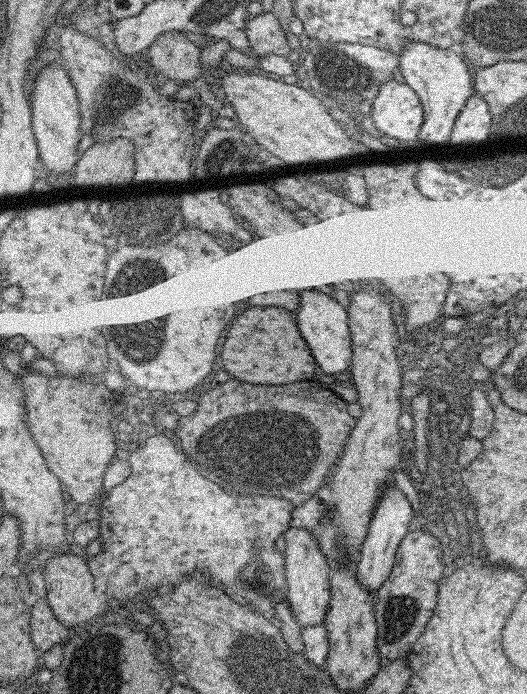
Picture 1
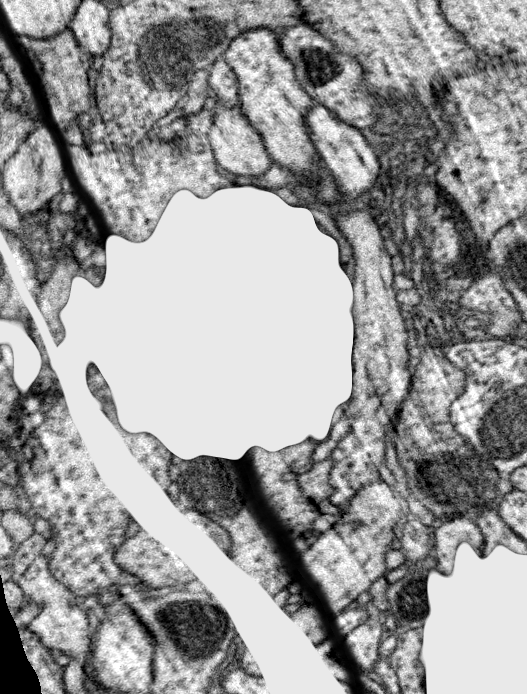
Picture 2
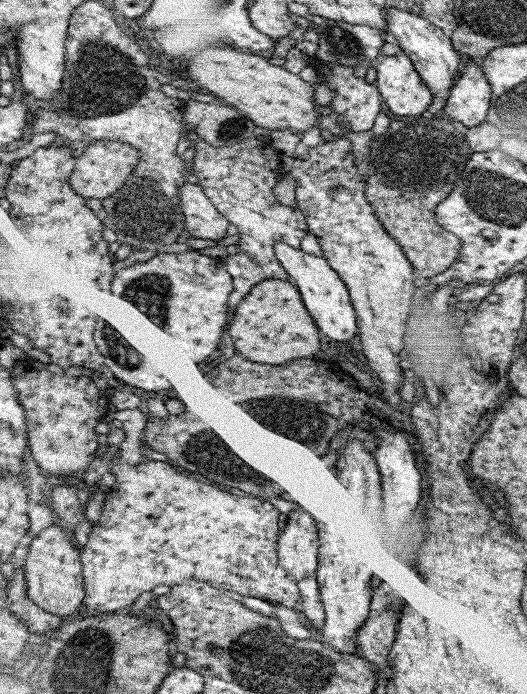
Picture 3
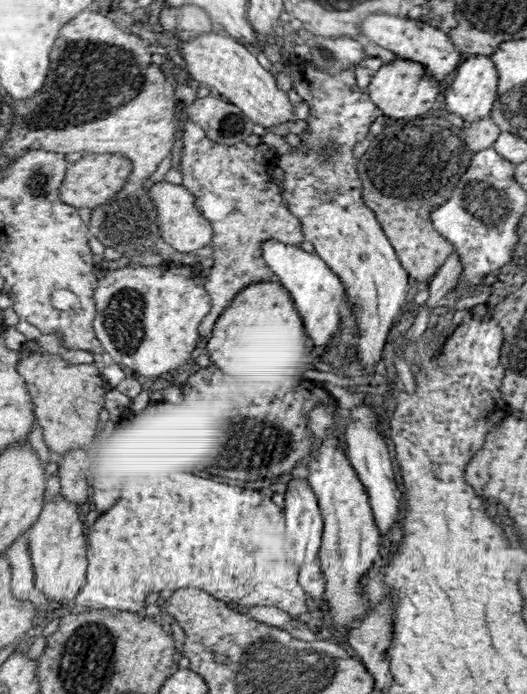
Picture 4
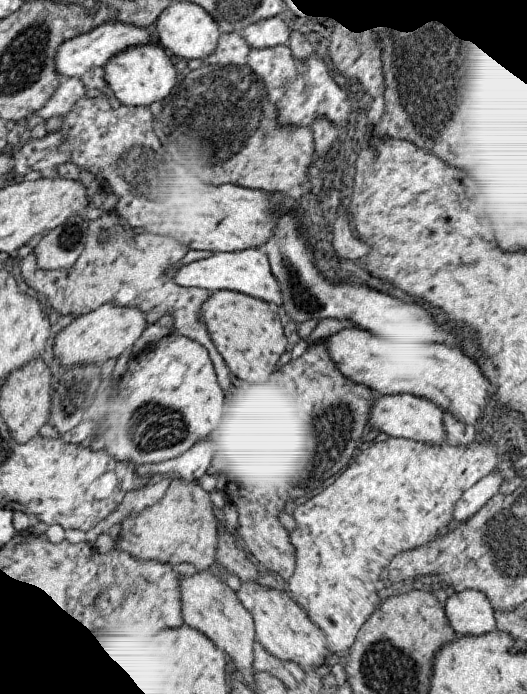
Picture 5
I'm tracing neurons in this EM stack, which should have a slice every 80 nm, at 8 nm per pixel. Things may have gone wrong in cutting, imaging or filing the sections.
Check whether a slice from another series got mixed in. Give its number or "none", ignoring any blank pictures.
none

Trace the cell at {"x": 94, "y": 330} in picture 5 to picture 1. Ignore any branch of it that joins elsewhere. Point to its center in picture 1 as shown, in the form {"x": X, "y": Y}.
{"x": 199, "y": 200}

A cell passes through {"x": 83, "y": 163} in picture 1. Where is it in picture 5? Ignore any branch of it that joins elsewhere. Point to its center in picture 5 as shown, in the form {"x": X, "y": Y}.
{"x": 26, "y": 398}

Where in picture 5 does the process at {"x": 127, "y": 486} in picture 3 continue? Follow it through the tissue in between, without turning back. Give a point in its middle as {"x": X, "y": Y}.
{"x": 387, "y": 498}

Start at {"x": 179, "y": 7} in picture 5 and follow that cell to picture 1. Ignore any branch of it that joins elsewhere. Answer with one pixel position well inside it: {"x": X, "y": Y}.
{"x": 469, "y": 132}

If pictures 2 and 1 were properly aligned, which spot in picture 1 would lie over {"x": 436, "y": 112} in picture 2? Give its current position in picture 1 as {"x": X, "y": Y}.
{"x": 479, "y": 533}

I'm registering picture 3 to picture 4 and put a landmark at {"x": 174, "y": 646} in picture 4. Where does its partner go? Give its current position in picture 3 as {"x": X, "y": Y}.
{"x": 170, "y": 638}

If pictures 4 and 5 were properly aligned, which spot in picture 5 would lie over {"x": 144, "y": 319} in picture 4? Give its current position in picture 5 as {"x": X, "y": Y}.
{"x": 170, "y": 403}

